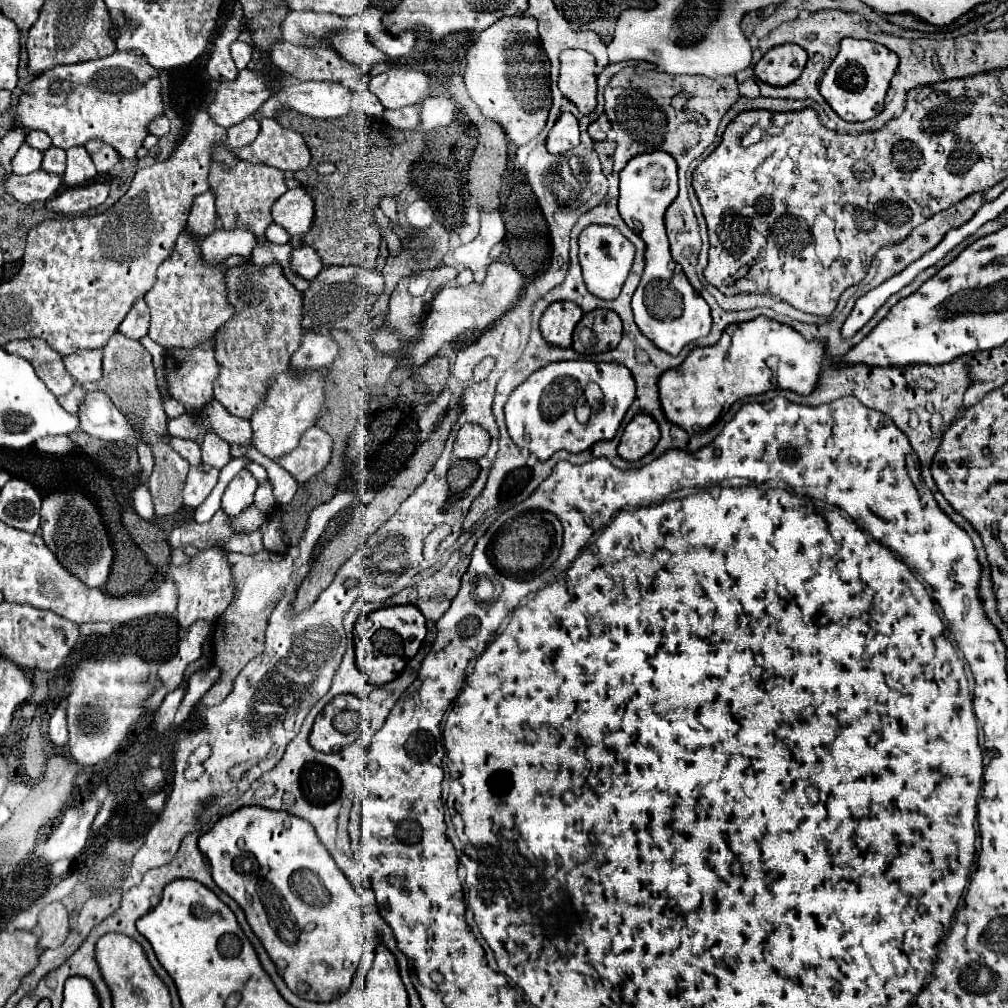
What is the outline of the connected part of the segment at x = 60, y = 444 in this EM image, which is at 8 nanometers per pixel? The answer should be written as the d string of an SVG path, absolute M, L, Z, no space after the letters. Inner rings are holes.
M54 435L54 437L42 437L36 443L40 453L46 455L56 455L56 457L66 457L68 453L76 451L74 441L68 435Z

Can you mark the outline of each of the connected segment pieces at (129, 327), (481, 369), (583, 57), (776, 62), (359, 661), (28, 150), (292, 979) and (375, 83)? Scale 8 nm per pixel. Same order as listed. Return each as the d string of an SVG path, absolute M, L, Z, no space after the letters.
M140 297L132 309L128 311L128 315L124 317L124 321L120 323L118 331L126 337L134 337L134 339L142 339L144 335L148 335L148 325L150 325L150 309L144 301L144 297Z
M492 357L482 359L482 361L474 367L474 381L484 381L492 369L494 369L494 359L492 359Z
M568 49L560 53L560 91L568 97L582 115L596 107L596 73L594 57L582 49Z
M786 43L786 45L778 45L772 47L754 67L754 75L756 79L760 79L762 83L768 83L772 87L786 87L790 83L794 83L804 65L806 65L806 51L798 45Z
M394 605L360 615L356 621L356 665L372 685L386 685L394 681L404 665L418 653L426 637L426 619L414 605Z
M22 143L22 147L18 149L18 153L12 159L12 171L18 175L26 175L26 173L40 169L40 163L42 163L42 153L38 149L30 147L28 143Z
M242 807L226 817L222 817L208 833L204 833L198 841L200 845L200 851L208 857L210 861L210 867L212 867L212 877L216 881L216 885L226 891L246 913L246 919L252 927L252 931L256 933L256 937L262 941L264 949L268 951L270 959L274 961L276 969L278 969L278 975L282 975L282 979L286 981L288 989L292 993L296 993L298 997L302 999L308 999L308 1001L334 1001L338 999L342 993L346 993L346 989L350 987L352 983L352 977L356 973L356 967L360 963L360 955L362 955L362 949L364 949L364 939L366 939L366 933L364 933L364 927L362 927L362 911L360 911L360 897L358 893L354 891L352 883L348 881L348 877L338 869L338 865L334 863L332 855L326 851L326 847L320 845L320 839L316 837L316 831L314 827L300 819L300 817L294 817L294 815L288 815L286 811L270 811L270 809L262 809L262 807Z
M392 65L386 73L380 73L380 75L372 77L370 91L380 99L384 109L402 109L402 107L408 107L408 105L424 101L432 93L430 77L420 73L420 71L416 71L416 69L412 69L412 67L404 67L404 65Z

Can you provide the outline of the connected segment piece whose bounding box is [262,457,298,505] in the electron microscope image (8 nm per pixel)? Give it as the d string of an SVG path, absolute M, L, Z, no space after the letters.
M268 457L262 459L262 467L266 469L268 481L270 481L272 487L274 487L276 503L278 503L278 505L290 503L290 499L294 497L294 493L296 493L296 489L298 489L294 477L292 477L290 473L286 473L286 469L282 469L282 467L276 465L274 461L270 461Z

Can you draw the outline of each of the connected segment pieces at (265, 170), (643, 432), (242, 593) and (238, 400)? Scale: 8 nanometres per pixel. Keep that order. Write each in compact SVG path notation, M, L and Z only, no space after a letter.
M240 159L232 169L224 169L220 163L212 165L210 189L216 193L218 223L224 229L246 225L246 229L250 229L258 237L260 245L266 243L264 231L272 223L270 207L274 205L274 201L278 197L282 197L288 191L282 171L278 171L274 167L264 167L264 165L250 165L244 159Z
M640 413L626 425L616 451L624 461L638 461L656 447L658 437L660 431L654 419L650 415Z
M230 553L230 569L236 581L236 593L228 609L218 617L214 625L214 635L212 635L212 645L216 649L214 655L214 665L222 669L220 681L202 697L202 703L206 707L222 703L228 693L232 691L232 683L236 675L264 651L264 631L268 617L278 603L278 597L282 595L284 587L290 581L294 567L294 555L280 555L280 553L258 553L258 555L242 555L242 553Z
M248 261L248 265L232 267L230 273L226 275L226 285L228 285L228 301L236 307L236 317L232 317L228 323L224 323L218 329L216 335L216 361L220 363L220 373L218 379L214 381L214 399L224 405L226 411L238 411L240 415L244 413L244 419L250 419L250 415L256 411L258 401L262 401L262 395L266 391L266 383L270 377L282 373L288 363L292 353L298 349L302 343L302 297L290 285L290 281L284 277L284 271L278 263L258 267Z

